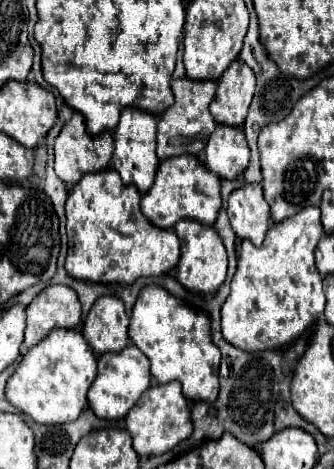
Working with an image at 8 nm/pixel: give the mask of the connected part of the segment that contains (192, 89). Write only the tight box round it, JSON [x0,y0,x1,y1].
[157,78,215,160]

